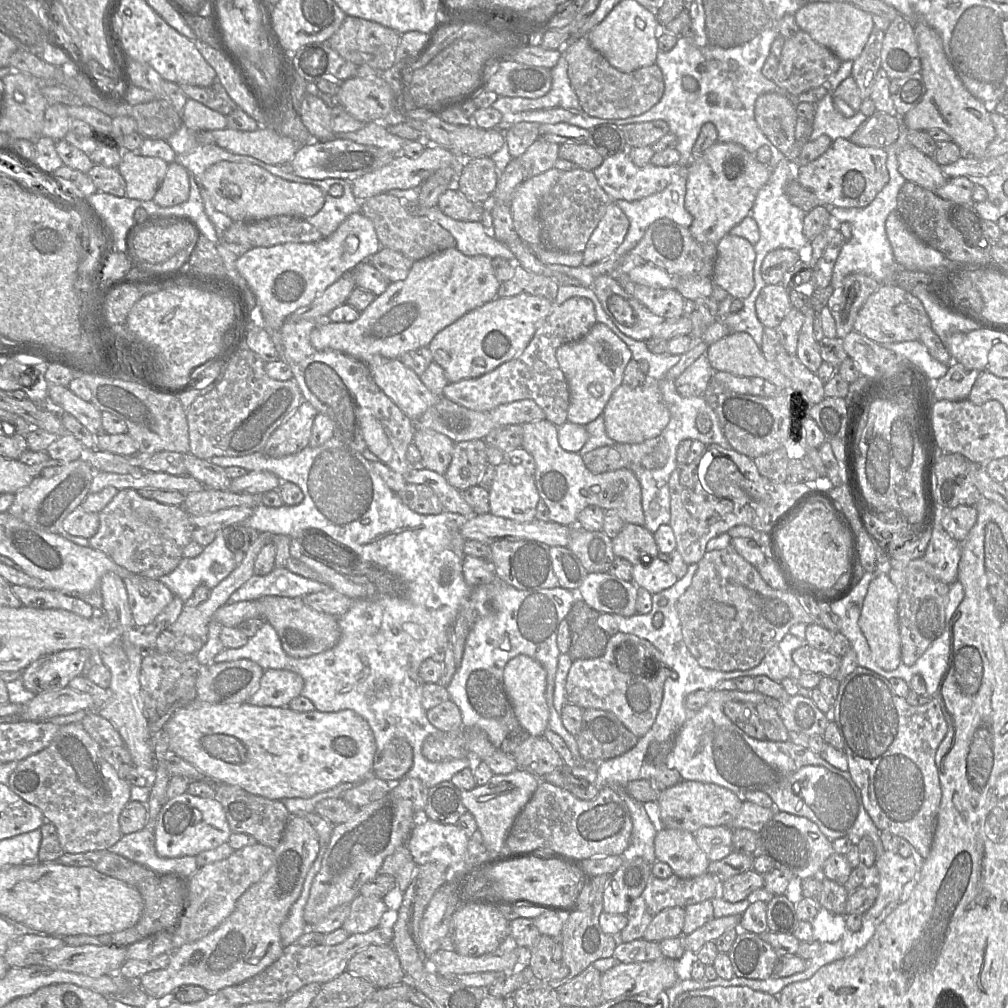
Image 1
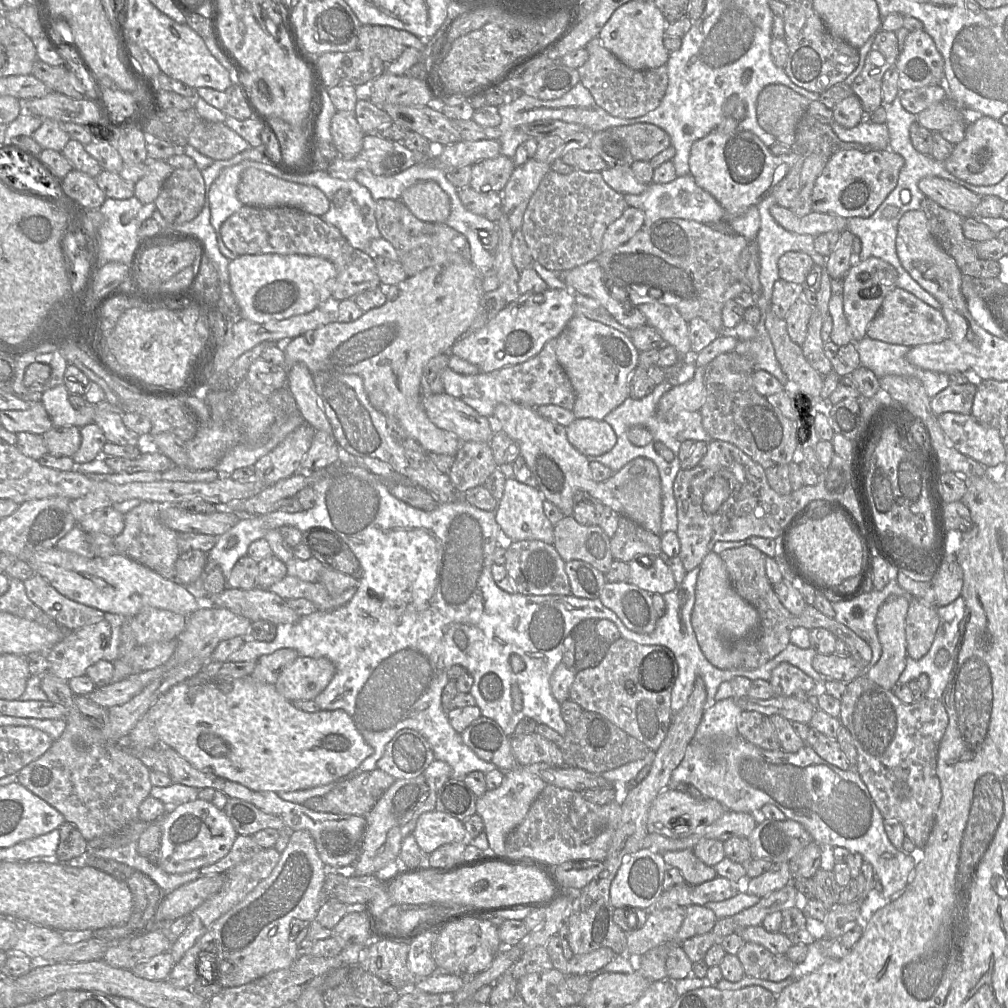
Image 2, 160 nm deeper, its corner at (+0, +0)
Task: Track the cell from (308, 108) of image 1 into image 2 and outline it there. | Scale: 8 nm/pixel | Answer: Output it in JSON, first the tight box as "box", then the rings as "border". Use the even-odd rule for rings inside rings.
{"box":[330,111,366,159],"border":[[[337,111],[331,119],[330,131],[342,158],[351,159],[361,151],[366,134],[357,122],[354,112]]]}

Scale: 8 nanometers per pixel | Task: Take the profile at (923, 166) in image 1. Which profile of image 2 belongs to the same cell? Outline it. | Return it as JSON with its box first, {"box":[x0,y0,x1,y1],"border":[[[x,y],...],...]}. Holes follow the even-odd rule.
{"box":[918,177,982,218],"border":[[[924,177],[918,182],[918,187],[927,198],[963,218],[974,217],[975,209],[982,197],[939,177]]]}

